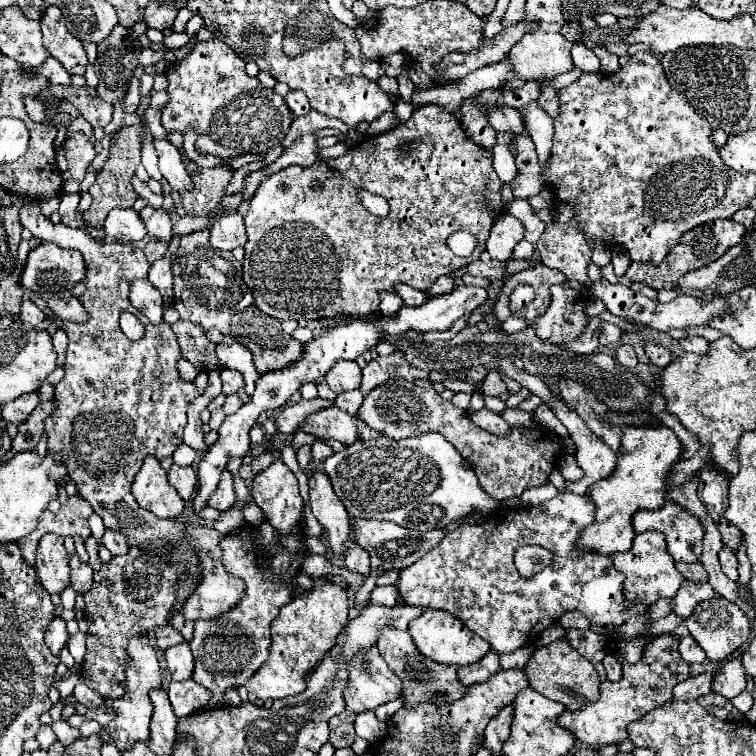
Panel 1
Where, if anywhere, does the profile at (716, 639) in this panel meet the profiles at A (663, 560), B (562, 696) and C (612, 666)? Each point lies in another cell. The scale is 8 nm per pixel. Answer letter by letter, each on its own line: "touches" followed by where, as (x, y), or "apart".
A: apart
B: apart
C: apart

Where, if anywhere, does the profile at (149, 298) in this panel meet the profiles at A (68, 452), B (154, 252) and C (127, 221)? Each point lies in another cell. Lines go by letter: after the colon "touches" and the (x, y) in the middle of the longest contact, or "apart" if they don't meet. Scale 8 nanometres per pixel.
A: touches (138, 309)
B: apart
C: apart

